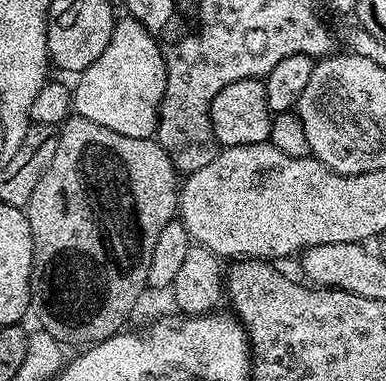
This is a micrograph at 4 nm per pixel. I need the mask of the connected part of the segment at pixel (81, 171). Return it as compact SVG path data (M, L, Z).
M70 115L67 120L61 122L57 135L57 146L55 147L55 155L51 158L51 167L47 167L47 171L43 171L43 179L39 179L39 183L35 186L35 191L31 194L31 199L27 206L27 216L29 218L29 226L31 227L31 239L33 240L33 300L31 302L32 312L37 312L36 324L42 329L46 329L65 347L70 345L81 345L77 347L88 347L97 345L101 341L106 341L108 337L122 332L126 328L125 320L133 313L133 308L137 305L137 300L141 297L141 292L146 292L149 280L147 279L147 267L151 267L151 251L155 251L155 243L159 240L159 234L163 231L163 227L167 227L167 223L175 220L179 213L179 174L177 168L171 163L171 159L167 155L167 151L163 151L163 147L153 137L132 137L131 135L119 135L119 131L111 131L111 127L99 127L99 123L91 123L91 119Z

